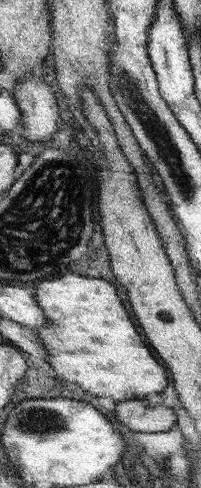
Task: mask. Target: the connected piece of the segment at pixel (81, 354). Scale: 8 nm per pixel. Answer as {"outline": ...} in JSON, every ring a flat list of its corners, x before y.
{"outline":[[73,271,52,280,39,282,35,291,39,305,46,315,46,326,36,329,48,353,48,363,52,370,61,375,67,383,79,385,89,395,111,397,118,402,114,407,116,419,132,431,143,433,163,433,177,425,177,415,171,407,150,404,144,398,151,393,161,393,169,385,169,371,165,363,159,363,147,347,139,327,133,323,119,291,113,283,102,278,83,277]]}

